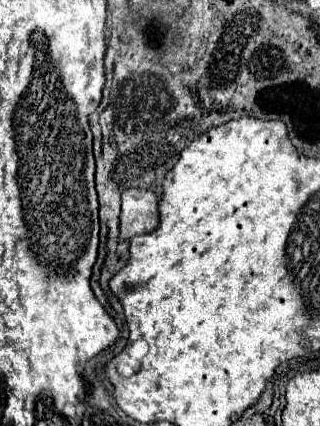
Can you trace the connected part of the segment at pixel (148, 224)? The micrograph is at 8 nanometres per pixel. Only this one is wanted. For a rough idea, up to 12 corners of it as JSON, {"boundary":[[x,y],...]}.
{"boundary":[[152,190],[122,194],[120,254],[126,240],[158,228],[160,200]]}

